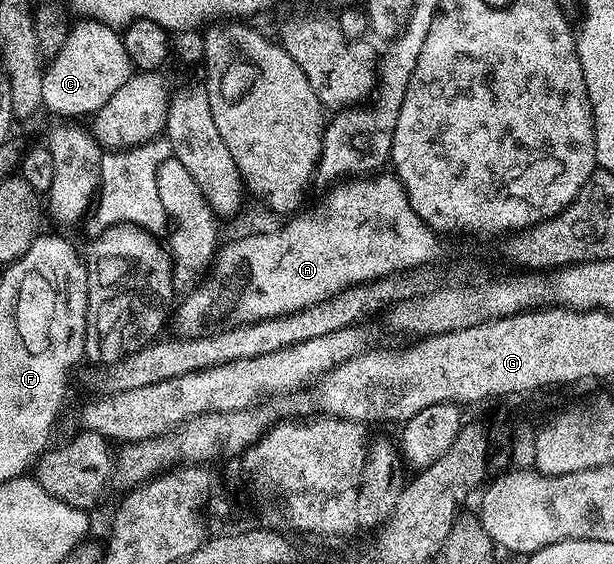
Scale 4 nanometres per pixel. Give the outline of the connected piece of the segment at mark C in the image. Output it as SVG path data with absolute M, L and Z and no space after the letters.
M79 20L67 33L65 48L44 69L44 107L61 116L87 116L101 109L131 79L131 58L125 52L120 31L103 22Z

